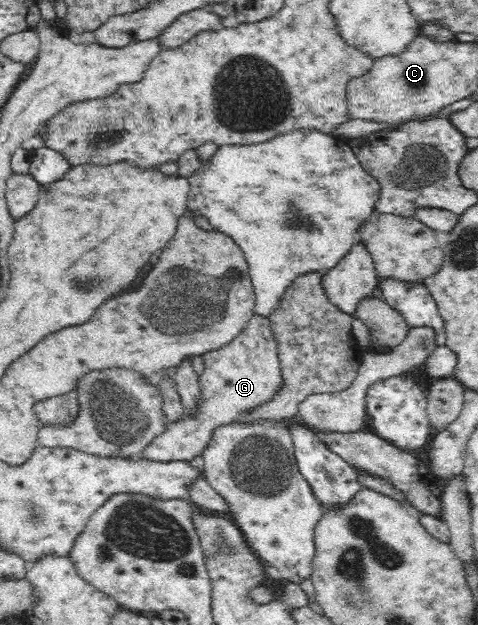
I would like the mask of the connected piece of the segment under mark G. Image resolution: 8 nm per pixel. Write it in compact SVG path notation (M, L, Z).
M256 313L249 318L245 327L227 345L217 351L199 354L199 357L203 361L204 371L199 376L198 388L200 392L194 408L184 411L179 417L170 420L165 425L164 432L151 442L151 445L145 449L141 457L164 462L187 462L208 445L217 429L223 427L223 425L230 425L257 407L271 404L287 385L284 370L281 369L280 341L277 338L277 332L273 330L273 321Z

